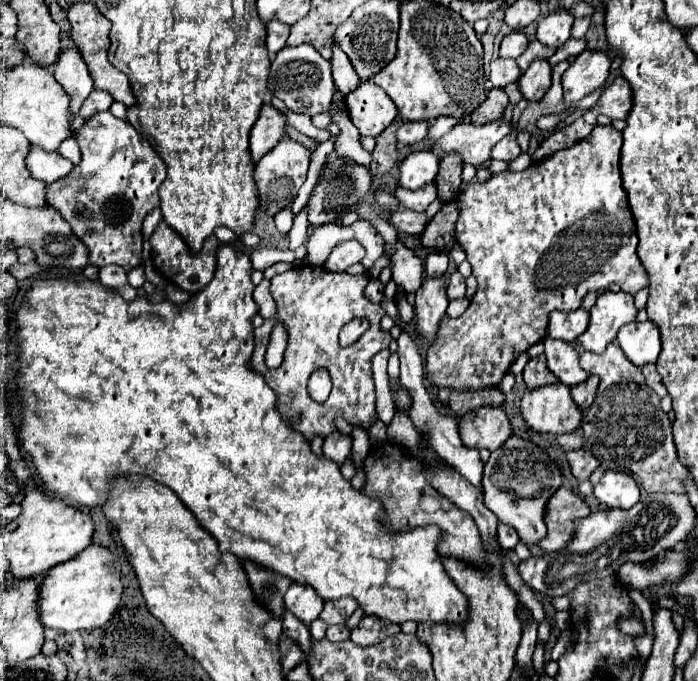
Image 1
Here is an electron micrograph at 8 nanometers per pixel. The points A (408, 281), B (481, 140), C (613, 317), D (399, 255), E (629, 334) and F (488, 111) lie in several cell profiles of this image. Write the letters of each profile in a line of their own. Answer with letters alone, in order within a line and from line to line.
A D
B
C
E
F

